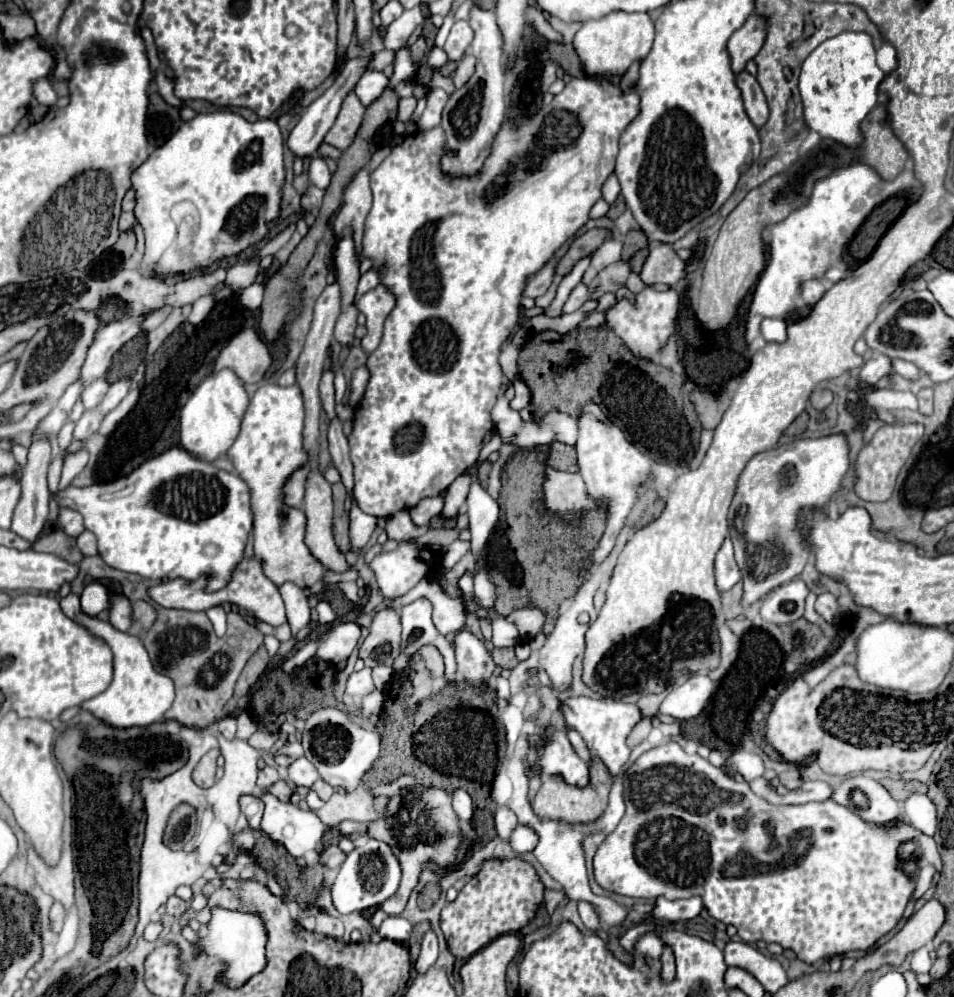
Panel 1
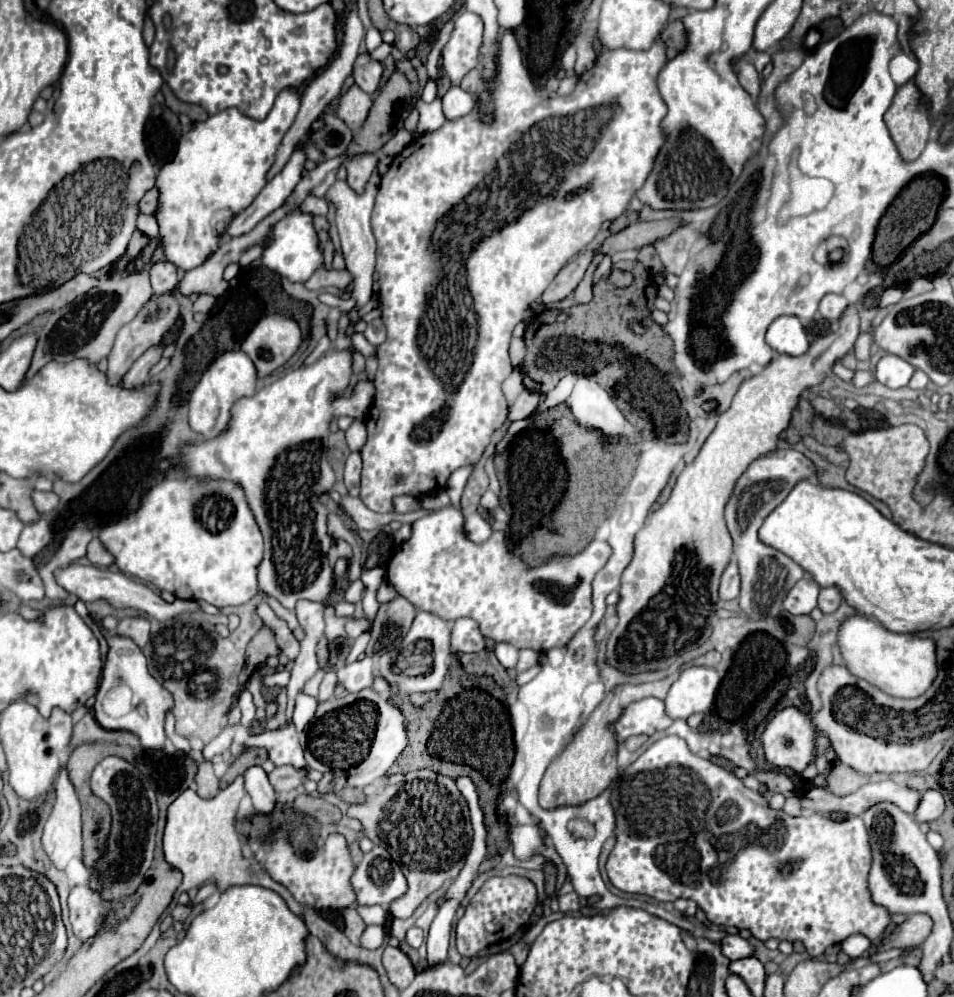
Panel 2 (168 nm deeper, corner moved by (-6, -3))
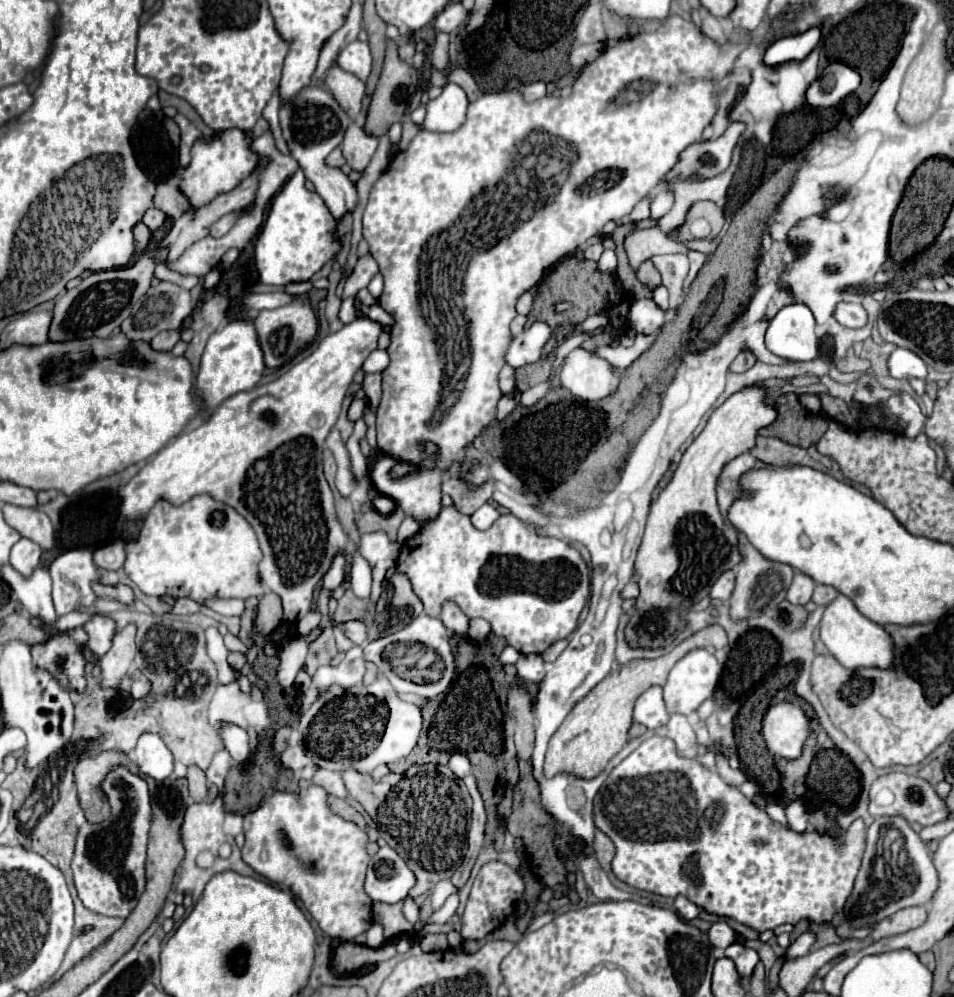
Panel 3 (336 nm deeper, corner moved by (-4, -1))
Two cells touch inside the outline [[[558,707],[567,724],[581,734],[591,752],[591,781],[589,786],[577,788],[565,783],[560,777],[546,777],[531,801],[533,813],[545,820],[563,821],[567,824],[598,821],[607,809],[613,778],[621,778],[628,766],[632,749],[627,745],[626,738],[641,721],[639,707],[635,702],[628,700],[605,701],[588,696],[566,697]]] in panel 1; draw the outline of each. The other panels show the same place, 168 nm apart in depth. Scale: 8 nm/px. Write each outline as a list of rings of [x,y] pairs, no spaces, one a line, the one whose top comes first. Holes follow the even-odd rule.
[[[578,696],[566,697],[561,700],[558,707],[567,724],[581,734],[592,757],[596,757],[605,764],[612,778],[621,778],[628,766],[629,754],[632,750],[626,743],[627,735],[641,721],[641,713],[636,703],[628,700],[605,701],[597,697]]]
[[[592,757],[590,772],[591,781],[585,788],[569,785],[560,777],[546,777],[531,801],[533,813],[545,820],[563,821],[567,824],[588,824],[598,821],[607,809],[613,778],[605,764],[596,757]]]

